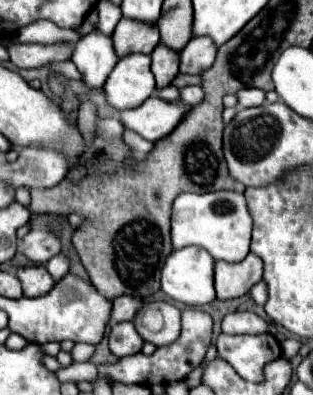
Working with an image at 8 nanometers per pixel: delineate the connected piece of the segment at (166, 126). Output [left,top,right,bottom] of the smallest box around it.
[119,94,187,142]

